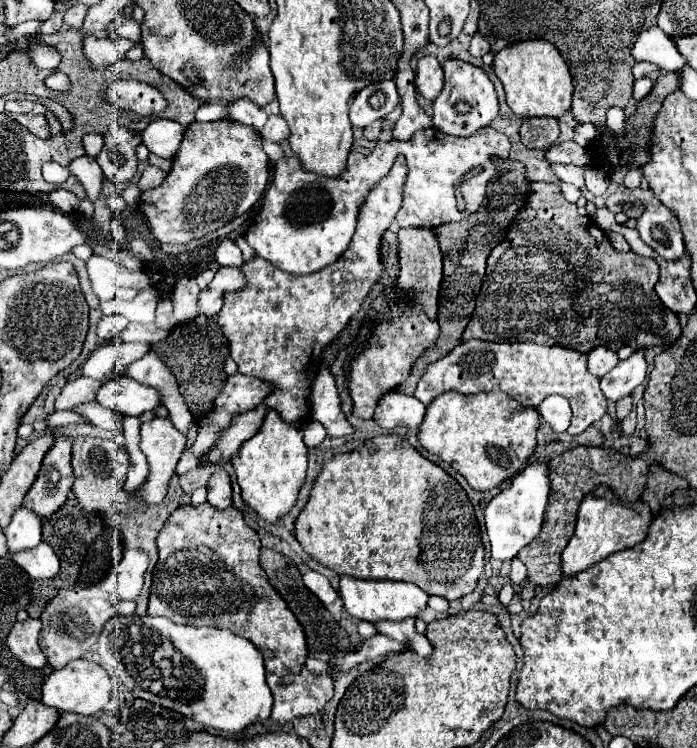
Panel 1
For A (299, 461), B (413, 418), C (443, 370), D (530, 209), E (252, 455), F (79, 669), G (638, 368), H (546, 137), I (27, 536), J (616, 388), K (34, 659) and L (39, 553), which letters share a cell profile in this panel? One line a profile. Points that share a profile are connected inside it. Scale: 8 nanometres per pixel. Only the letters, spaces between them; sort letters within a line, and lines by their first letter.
A E
B
C
D
F
G J
H
I
K
L

